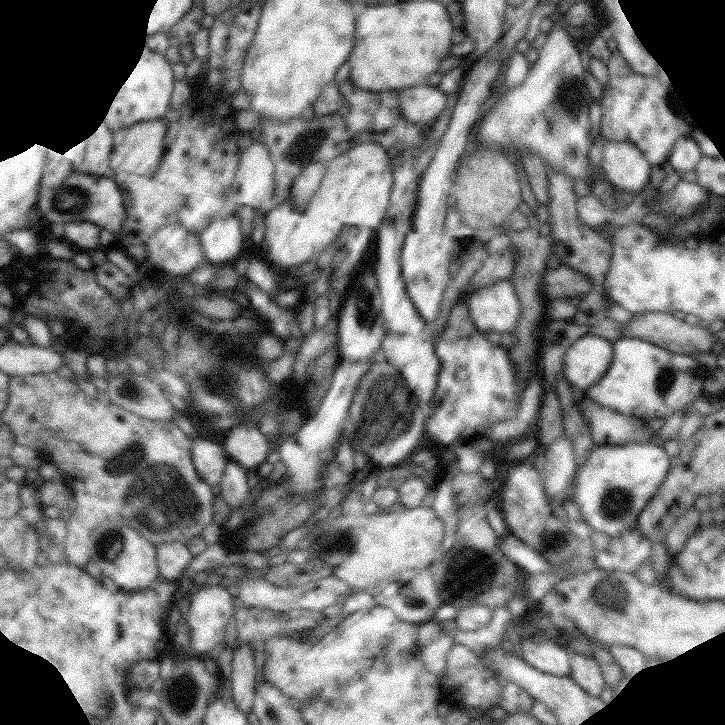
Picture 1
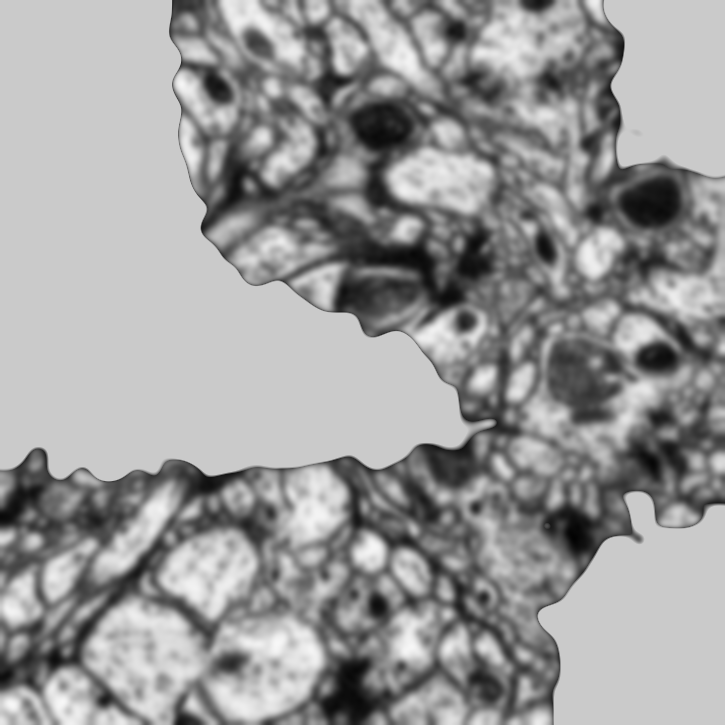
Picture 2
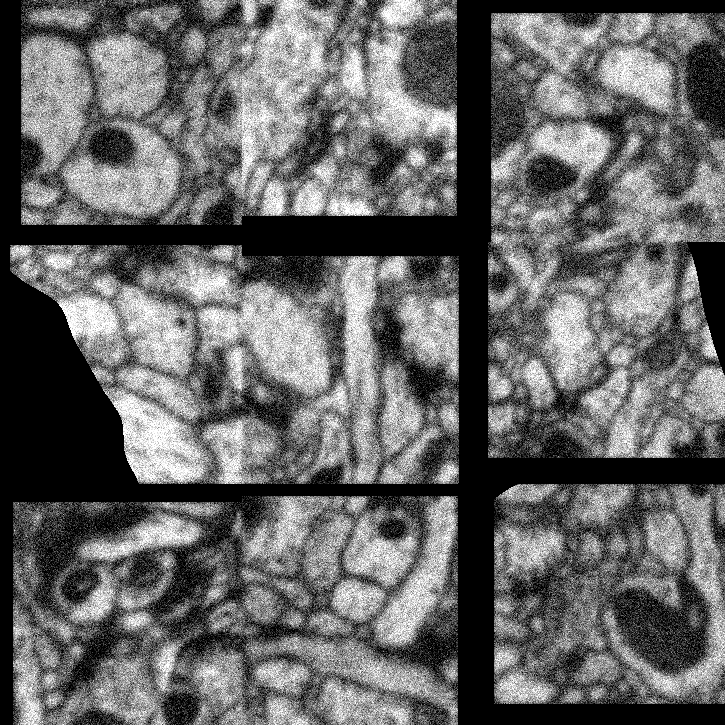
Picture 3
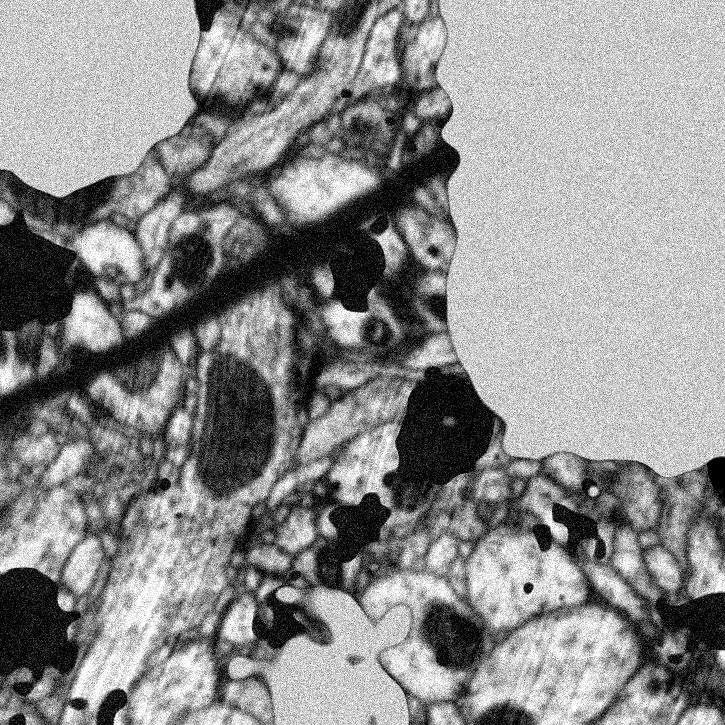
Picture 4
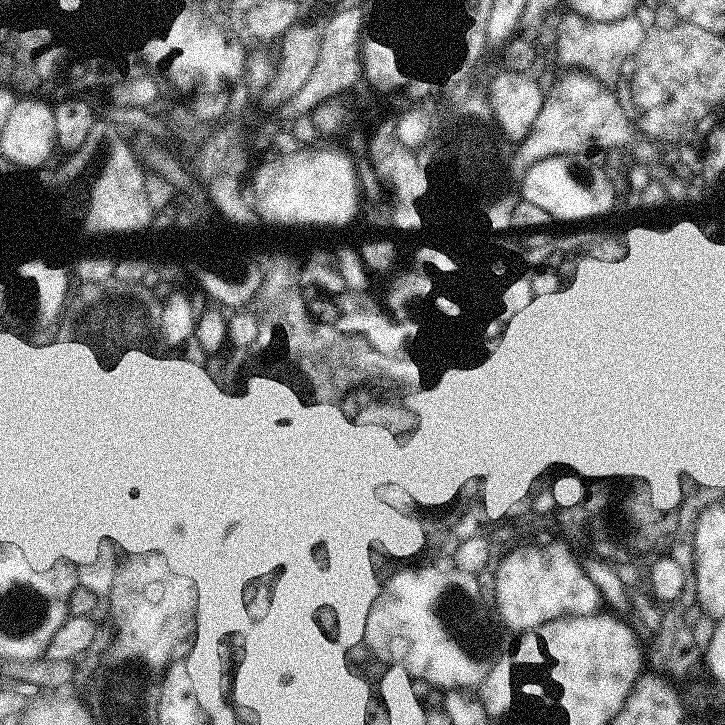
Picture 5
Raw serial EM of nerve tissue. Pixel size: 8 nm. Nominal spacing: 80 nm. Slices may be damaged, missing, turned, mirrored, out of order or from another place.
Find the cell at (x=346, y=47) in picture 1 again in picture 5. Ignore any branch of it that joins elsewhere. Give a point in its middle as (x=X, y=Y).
(x=431, y=626)

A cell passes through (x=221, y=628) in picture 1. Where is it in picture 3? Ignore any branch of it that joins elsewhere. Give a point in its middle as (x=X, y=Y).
(x=628, y=69)

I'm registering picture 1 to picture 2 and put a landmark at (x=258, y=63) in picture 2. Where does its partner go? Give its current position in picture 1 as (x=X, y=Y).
(x=599, y=574)

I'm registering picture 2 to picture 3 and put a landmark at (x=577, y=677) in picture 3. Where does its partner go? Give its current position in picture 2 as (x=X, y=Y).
(x=97, y=522)

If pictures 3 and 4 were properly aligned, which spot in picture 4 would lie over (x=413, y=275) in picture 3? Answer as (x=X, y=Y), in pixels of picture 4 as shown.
(x=287, y=43)

